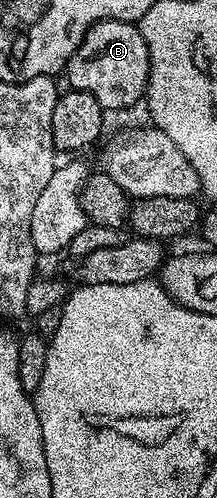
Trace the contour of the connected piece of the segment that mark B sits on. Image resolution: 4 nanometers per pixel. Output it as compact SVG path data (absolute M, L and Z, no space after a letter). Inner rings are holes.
M104 19L96 23L79 45L75 53L65 65L65 73L71 77L71 85L74 91L91 93L95 101L99 101L101 110L106 113L112 111L125 111L128 107L140 104L145 98L145 90L149 84L149 54L147 53L147 41L143 41L143 33L137 23L124 23L118 19Z

